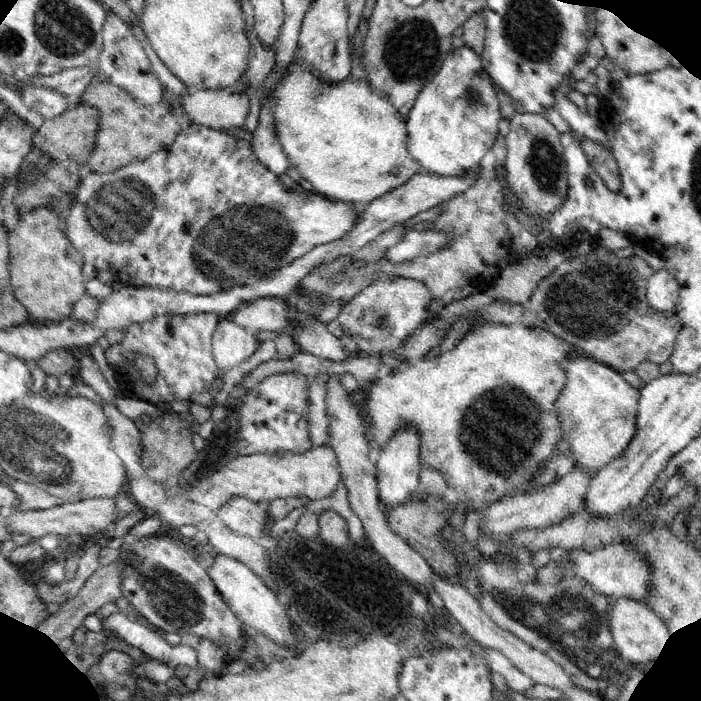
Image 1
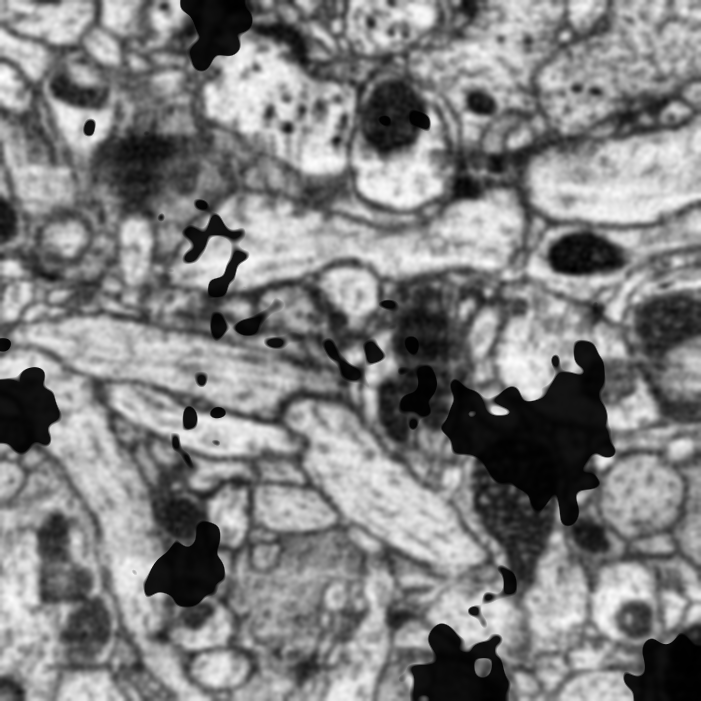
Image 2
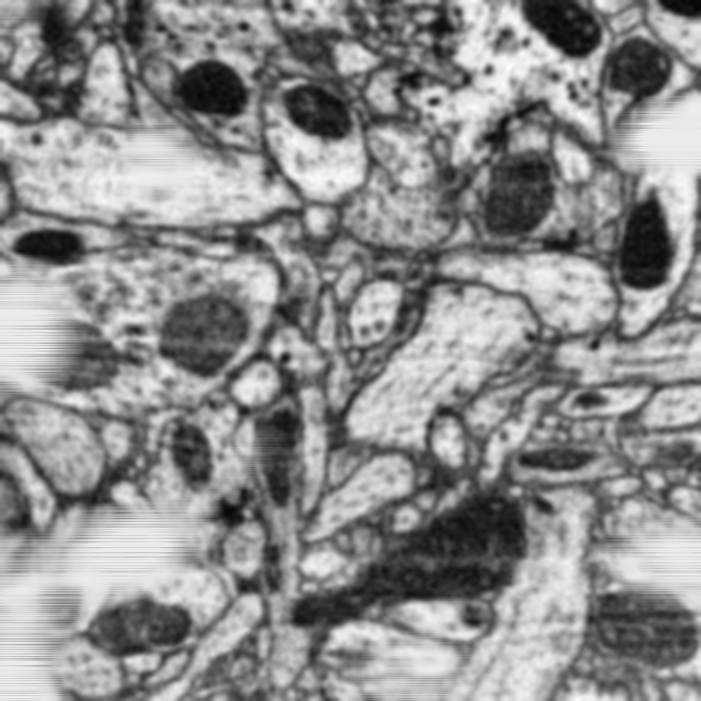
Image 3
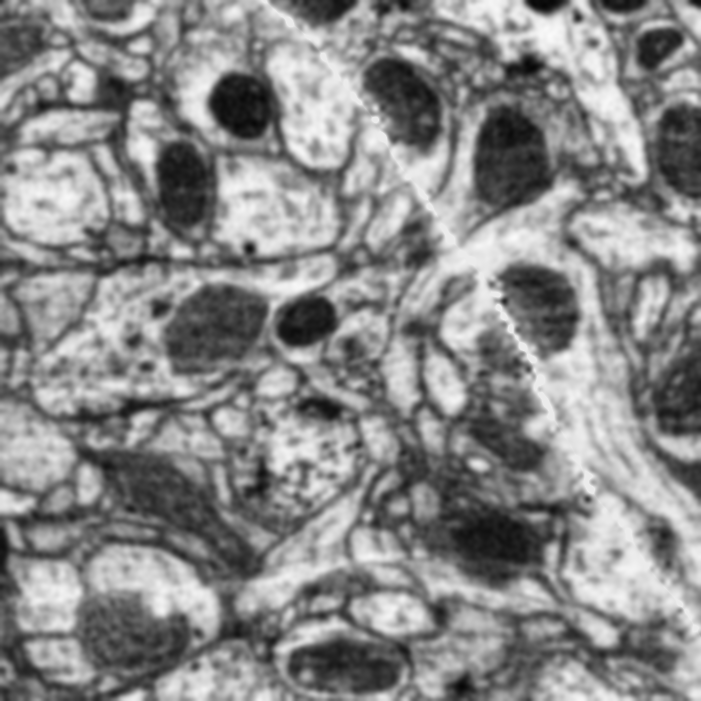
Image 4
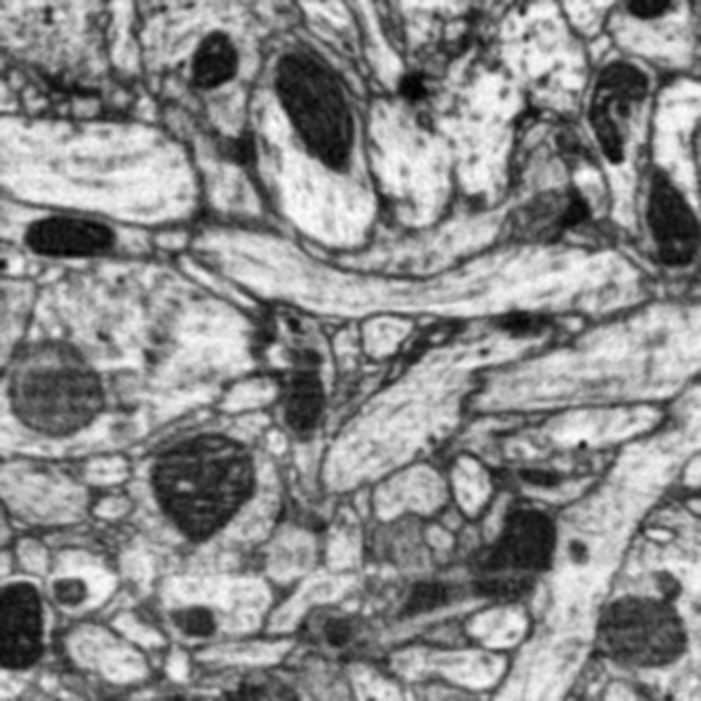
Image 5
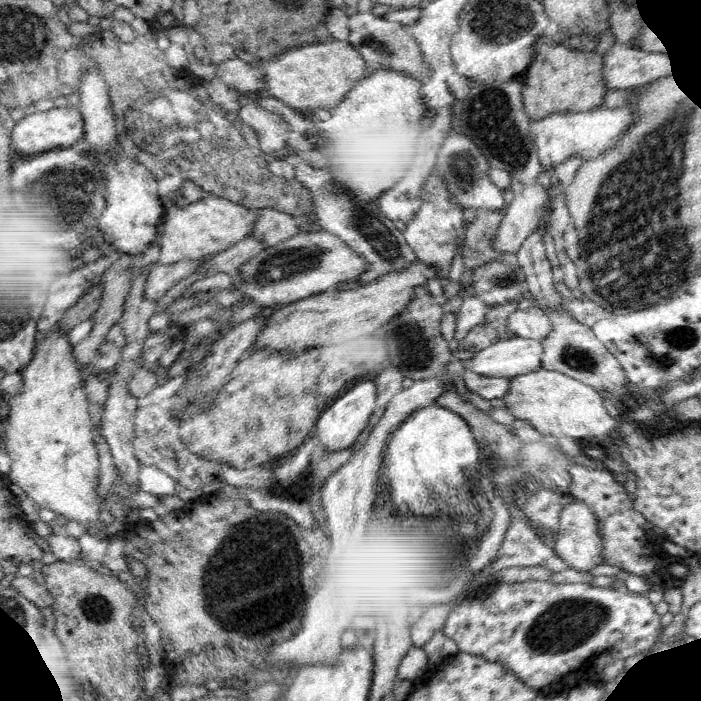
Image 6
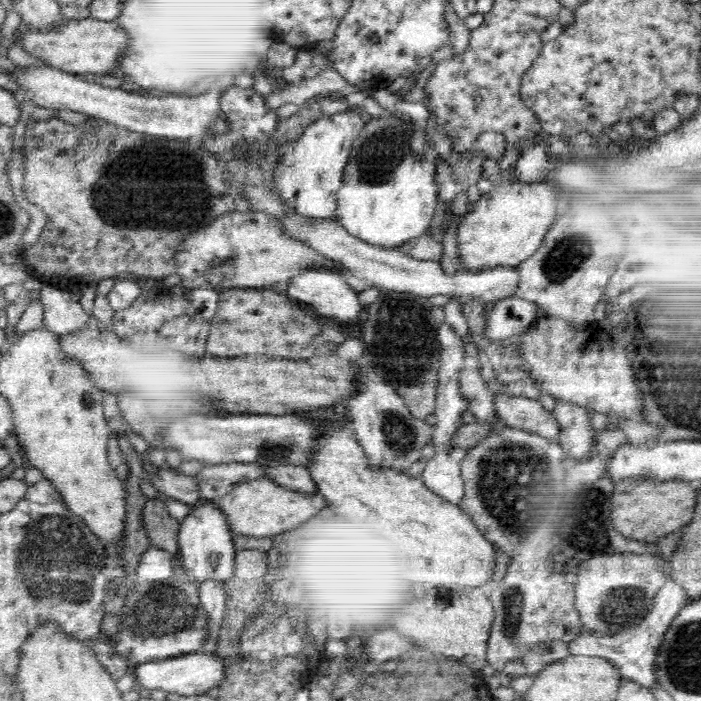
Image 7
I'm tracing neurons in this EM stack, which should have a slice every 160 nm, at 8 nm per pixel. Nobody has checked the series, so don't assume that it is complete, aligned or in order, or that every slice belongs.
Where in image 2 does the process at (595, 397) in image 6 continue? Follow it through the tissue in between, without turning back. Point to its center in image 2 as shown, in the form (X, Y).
(246, 242)

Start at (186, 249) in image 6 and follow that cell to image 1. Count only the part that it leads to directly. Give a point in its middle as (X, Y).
(265, 478)

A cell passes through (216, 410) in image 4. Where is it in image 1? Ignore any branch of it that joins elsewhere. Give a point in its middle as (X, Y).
(232, 344)

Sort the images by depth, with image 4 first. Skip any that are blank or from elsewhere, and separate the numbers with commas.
4, 1, 3, 5, 2, 7, 6

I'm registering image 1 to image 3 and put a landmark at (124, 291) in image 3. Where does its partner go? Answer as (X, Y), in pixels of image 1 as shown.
(209, 191)

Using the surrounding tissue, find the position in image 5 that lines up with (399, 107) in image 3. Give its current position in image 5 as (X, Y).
(403, 108)

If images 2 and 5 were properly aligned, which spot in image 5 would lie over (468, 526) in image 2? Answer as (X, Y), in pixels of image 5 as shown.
(263, 513)

